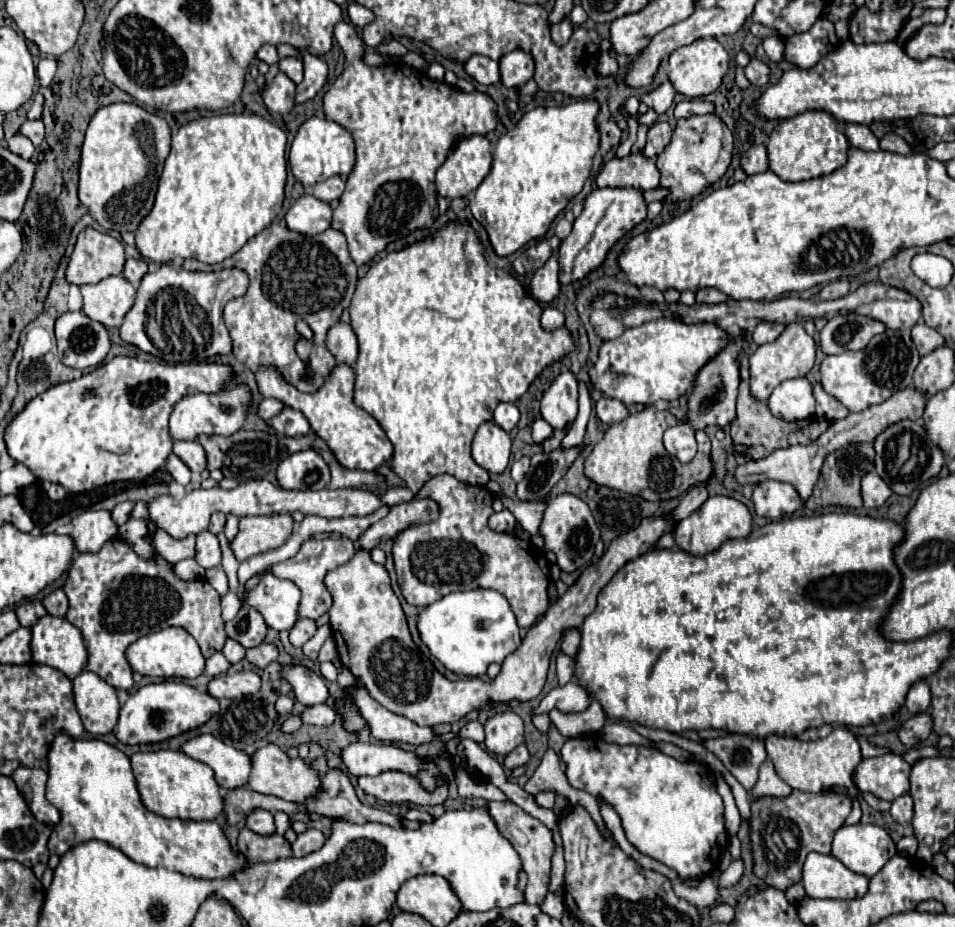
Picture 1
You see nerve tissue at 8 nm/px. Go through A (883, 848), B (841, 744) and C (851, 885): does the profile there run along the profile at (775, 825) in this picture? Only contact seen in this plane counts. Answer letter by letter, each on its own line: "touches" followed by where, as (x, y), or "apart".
A: touches (832, 835)
B: touches (811, 791)
C: touches (806, 857)

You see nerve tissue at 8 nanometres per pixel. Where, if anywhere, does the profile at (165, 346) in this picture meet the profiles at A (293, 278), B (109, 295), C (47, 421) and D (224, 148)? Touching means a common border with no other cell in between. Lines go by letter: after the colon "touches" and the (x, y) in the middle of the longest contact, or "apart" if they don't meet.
A: touches (229, 300)
B: touches (130, 308)
C: touches (166, 360)
D: touches (168, 262)

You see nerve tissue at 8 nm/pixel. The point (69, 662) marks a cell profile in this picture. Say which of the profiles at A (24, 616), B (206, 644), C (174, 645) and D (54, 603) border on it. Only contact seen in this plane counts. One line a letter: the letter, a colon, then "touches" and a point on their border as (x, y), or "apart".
A: touches (38, 620)
B: touches (82, 638)
C: apart
D: touches (55, 616)

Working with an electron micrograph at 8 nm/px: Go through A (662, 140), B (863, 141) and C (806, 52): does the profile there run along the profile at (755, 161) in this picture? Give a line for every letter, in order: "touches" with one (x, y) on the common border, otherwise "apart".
A: apart
B: apart
C: apart

